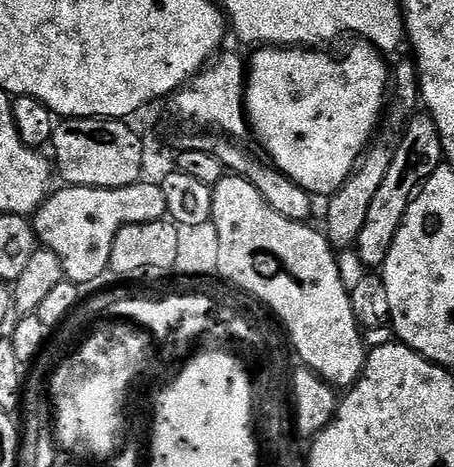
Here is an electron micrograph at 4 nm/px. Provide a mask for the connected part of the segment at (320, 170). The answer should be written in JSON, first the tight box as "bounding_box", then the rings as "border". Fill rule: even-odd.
{"bounding_box":[245,43,391,199],"border":[[[357,43],[357,46],[346,57],[341,57],[338,61],[333,57],[328,57],[325,51],[318,51],[313,47],[261,47],[254,53],[257,54],[251,59],[248,58],[247,61],[247,80],[245,82],[245,115],[252,136],[254,138],[257,136],[258,143],[265,148],[266,155],[264,154],[264,156],[268,158],[273,168],[280,171],[285,177],[289,177],[299,187],[312,193],[314,198],[328,199],[332,197],[333,194],[340,191],[353,170],[357,168],[361,158],[365,156],[374,140],[374,138],[372,139],[373,132],[376,131],[381,117],[383,121],[383,114],[387,109],[387,98],[391,93],[391,65],[385,62],[388,60],[380,49],[376,49],[374,45],[368,43]]]}

